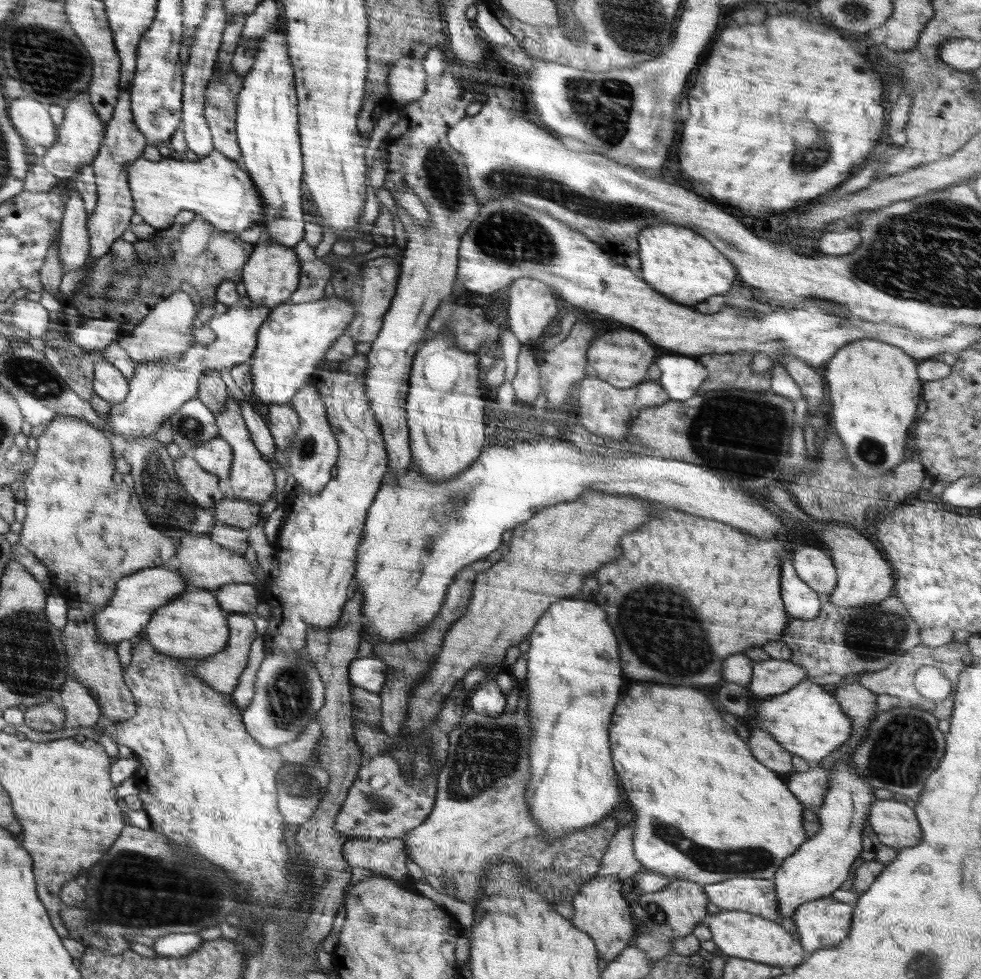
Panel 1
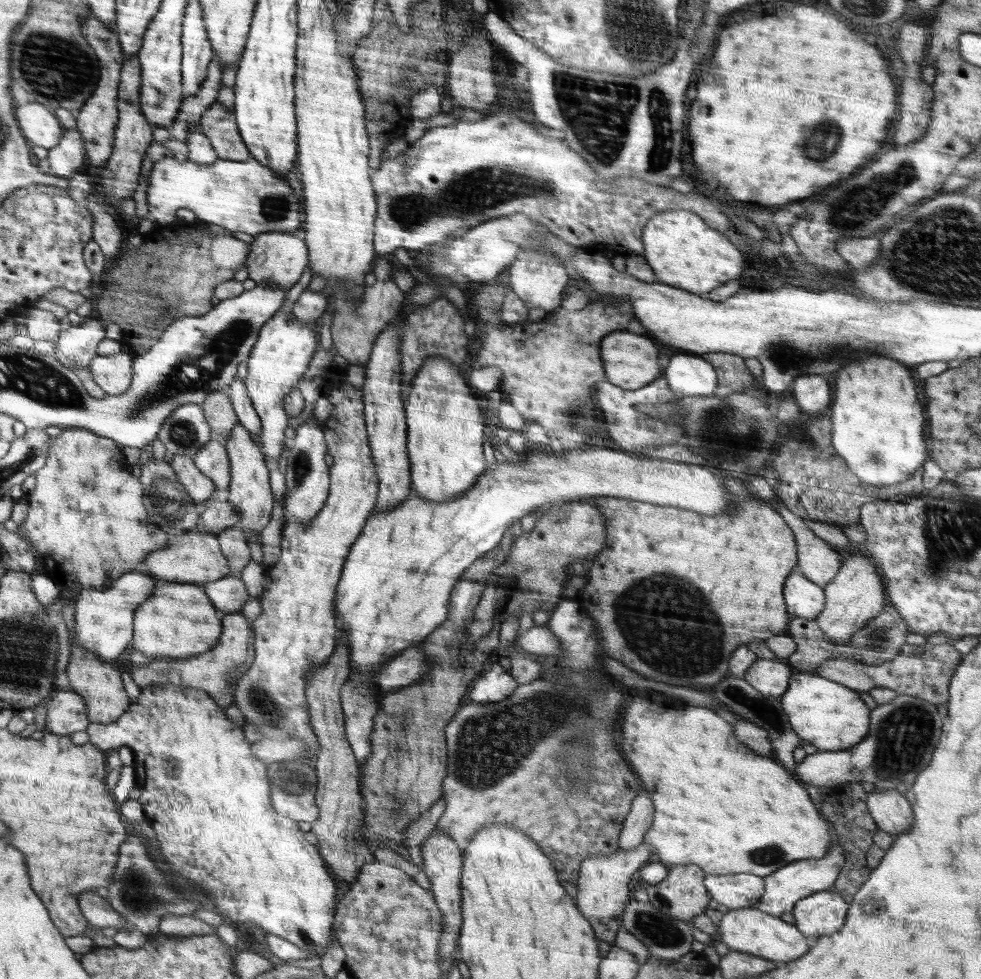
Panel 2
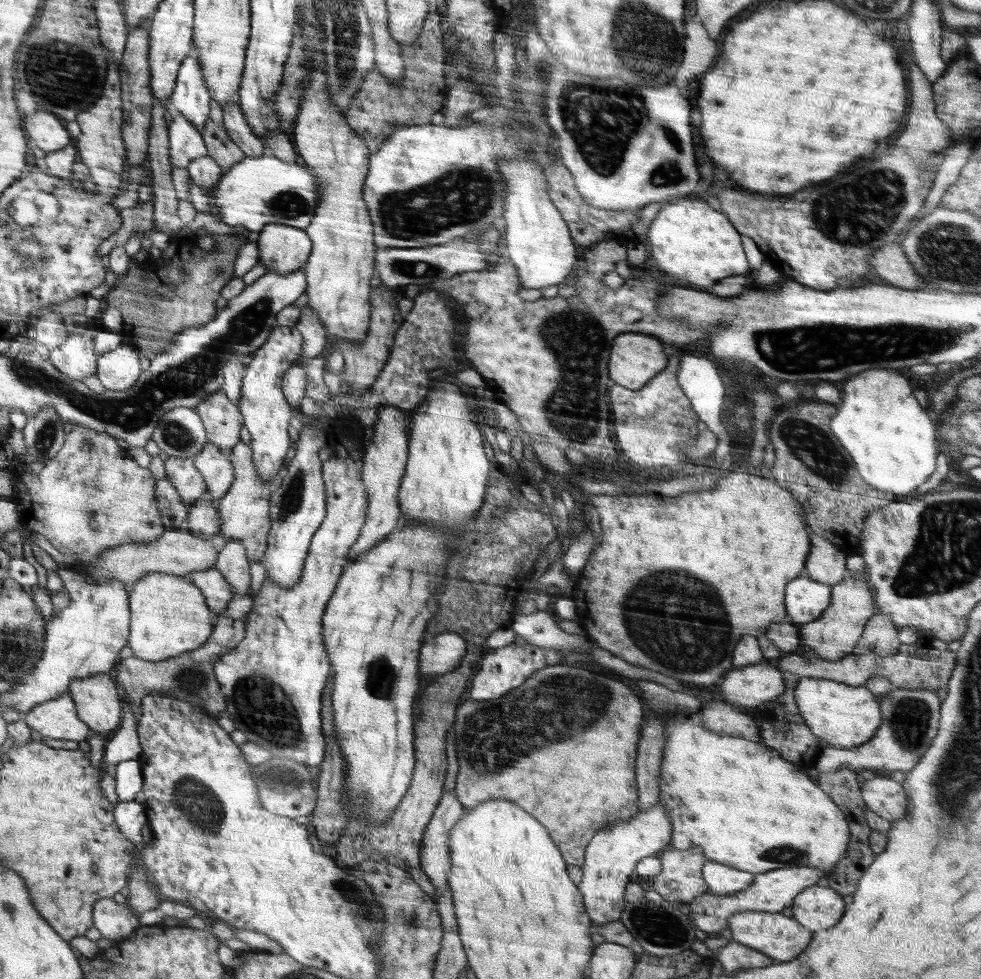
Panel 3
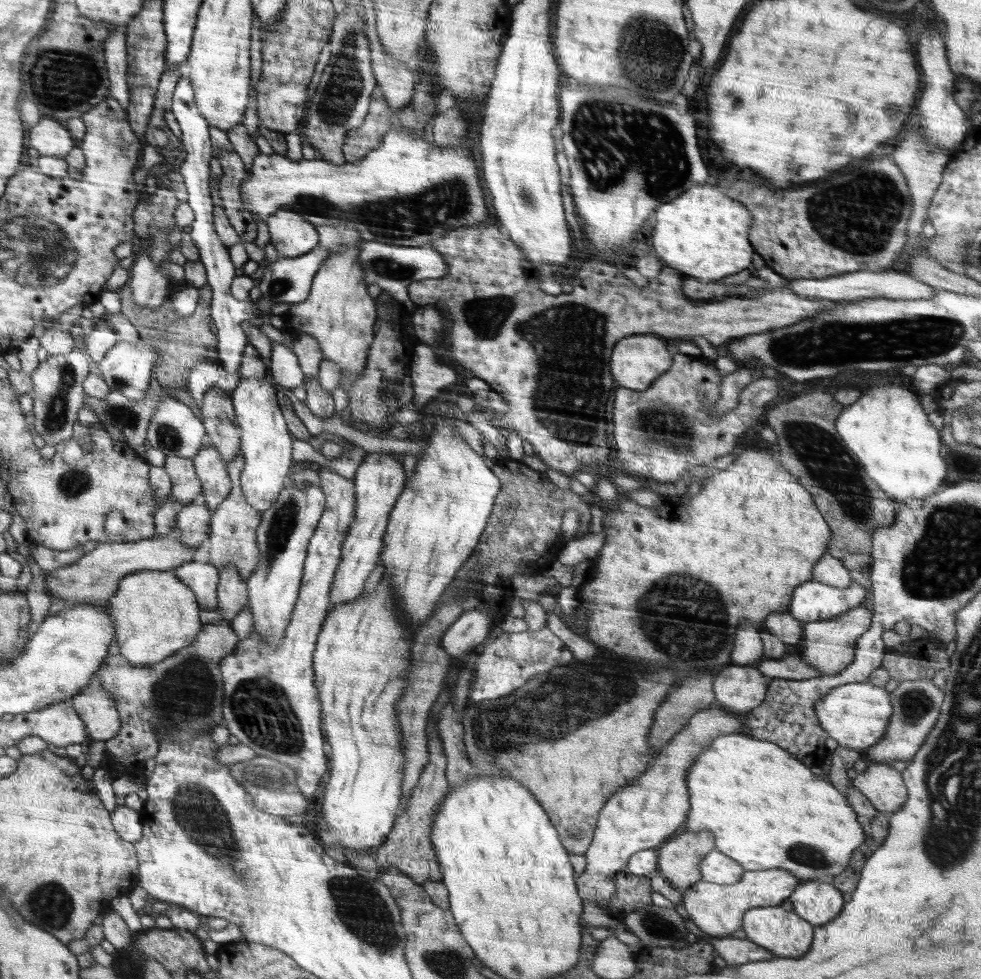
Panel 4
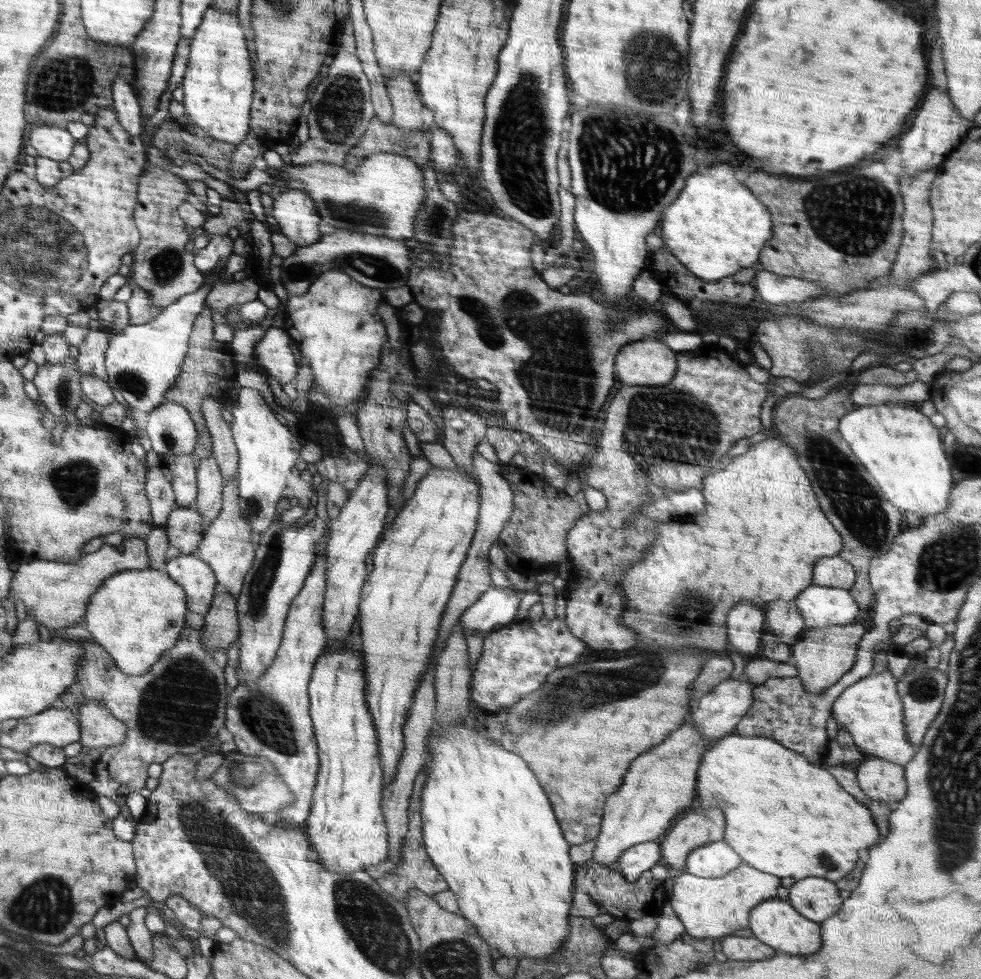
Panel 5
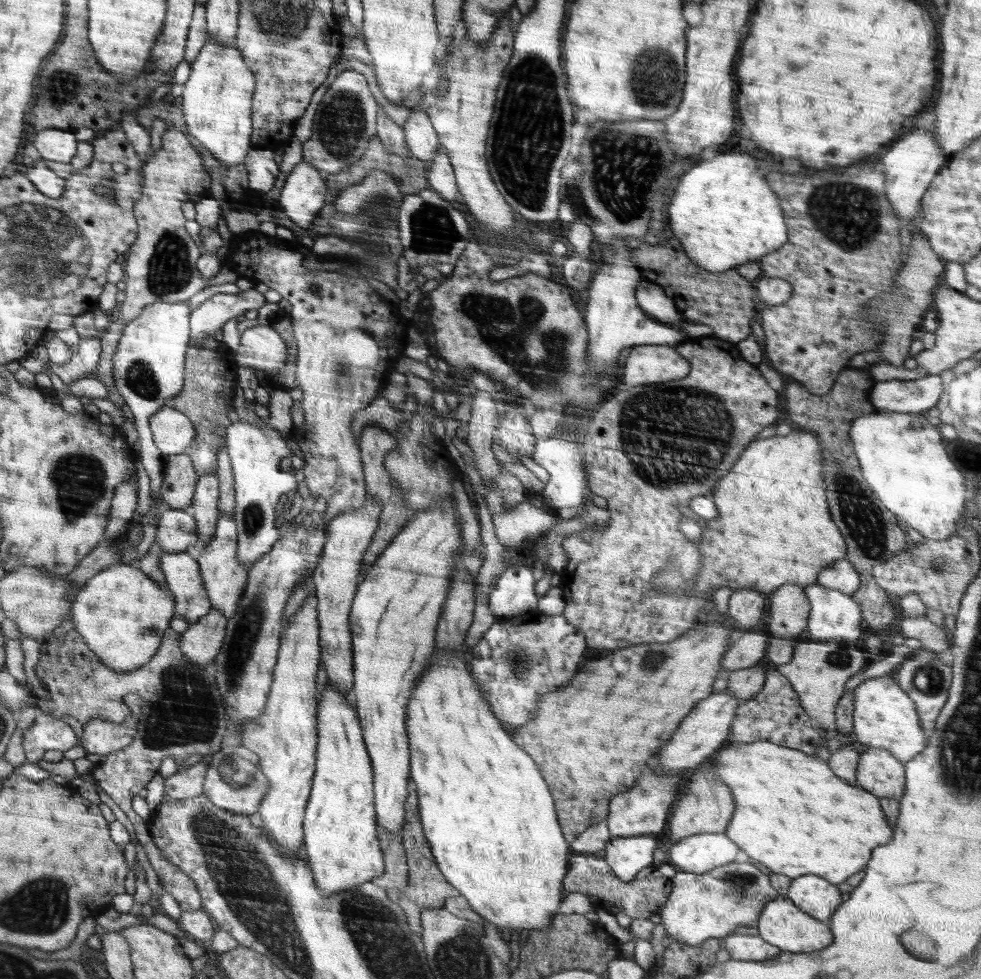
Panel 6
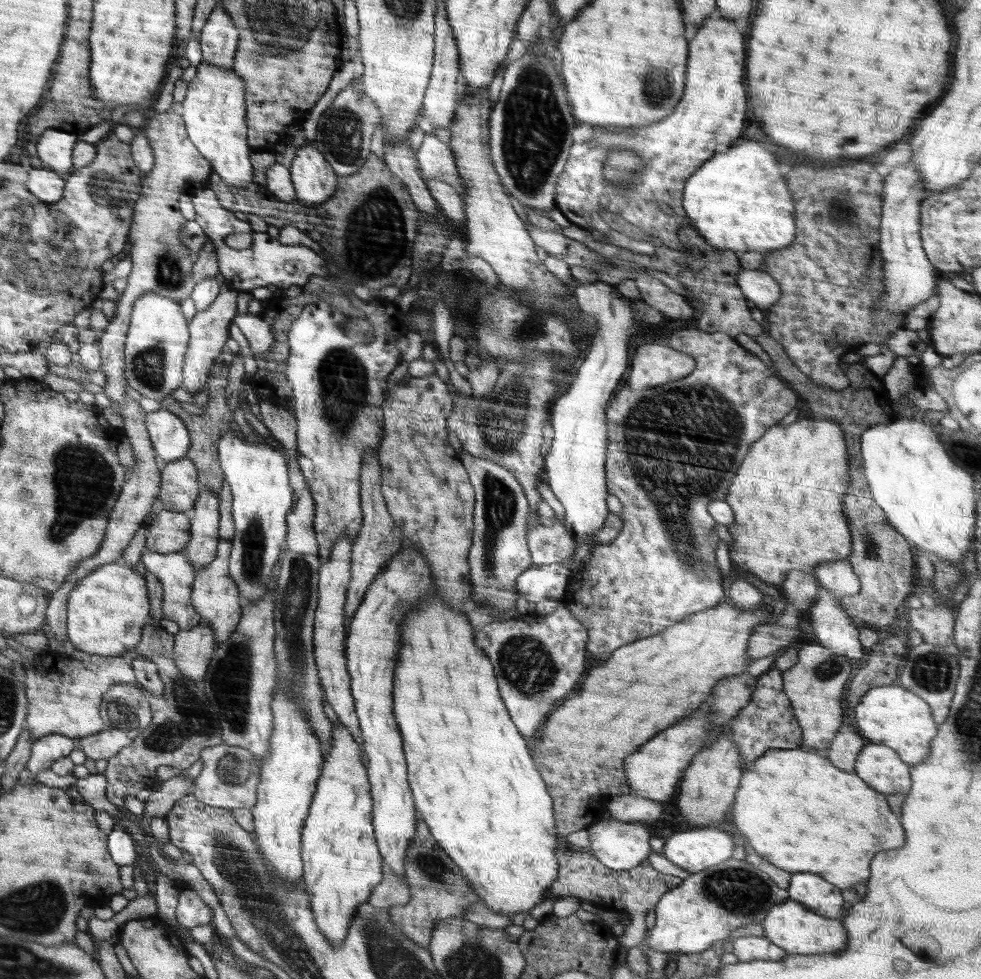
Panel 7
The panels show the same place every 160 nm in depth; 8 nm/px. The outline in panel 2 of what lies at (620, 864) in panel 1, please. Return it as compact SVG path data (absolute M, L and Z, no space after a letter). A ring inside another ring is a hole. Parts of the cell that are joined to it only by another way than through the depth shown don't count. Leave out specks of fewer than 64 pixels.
M640 783L637 797L631 804L631 809L624 819L621 833L619 834L617 849L628 850L638 847L643 842L645 832L653 821L654 807L649 799L647 790Z

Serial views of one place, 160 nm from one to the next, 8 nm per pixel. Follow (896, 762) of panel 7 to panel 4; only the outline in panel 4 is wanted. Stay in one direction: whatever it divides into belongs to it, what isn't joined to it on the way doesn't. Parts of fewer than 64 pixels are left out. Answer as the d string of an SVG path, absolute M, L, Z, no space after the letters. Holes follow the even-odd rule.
M874 762L852 779L853 784L879 812L898 812L907 801L907 788L894 765Z

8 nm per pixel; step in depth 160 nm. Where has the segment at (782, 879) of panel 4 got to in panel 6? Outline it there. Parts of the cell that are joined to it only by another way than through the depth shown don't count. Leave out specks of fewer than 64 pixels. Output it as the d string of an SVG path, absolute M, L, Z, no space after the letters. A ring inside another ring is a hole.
M730 862L729 864L718 866L705 874L693 874L679 870L672 878L673 888L667 901L660 910L661 922L666 927L667 941L678 941L688 946L701 945L708 939L719 939L734 933L738 926L754 926L761 910L768 904L769 900L775 899L777 890L772 888L769 876L762 874L756 866L740 862Z

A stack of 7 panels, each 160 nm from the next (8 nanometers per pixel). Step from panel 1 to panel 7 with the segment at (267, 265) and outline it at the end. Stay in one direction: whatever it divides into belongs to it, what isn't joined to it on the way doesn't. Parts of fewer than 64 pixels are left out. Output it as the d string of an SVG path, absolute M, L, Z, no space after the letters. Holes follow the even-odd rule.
M305 143L297 149L290 166L297 201L306 206L320 205L336 190L337 177L315 143Z

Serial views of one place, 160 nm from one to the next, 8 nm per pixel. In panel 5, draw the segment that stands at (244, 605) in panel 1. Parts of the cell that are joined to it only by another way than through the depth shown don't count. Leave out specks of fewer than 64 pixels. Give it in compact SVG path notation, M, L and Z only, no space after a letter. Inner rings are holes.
M192 554L173 557L164 566L166 571L185 589L189 610L205 615L219 591L211 566Z

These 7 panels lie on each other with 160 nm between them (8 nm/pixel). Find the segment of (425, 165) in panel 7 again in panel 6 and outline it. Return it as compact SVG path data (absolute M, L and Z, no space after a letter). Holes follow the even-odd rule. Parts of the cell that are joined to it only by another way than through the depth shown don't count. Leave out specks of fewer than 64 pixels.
M422 106L411 108L410 115L403 125L403 131L409 152L426 166L431 165L440 146L439 136Z

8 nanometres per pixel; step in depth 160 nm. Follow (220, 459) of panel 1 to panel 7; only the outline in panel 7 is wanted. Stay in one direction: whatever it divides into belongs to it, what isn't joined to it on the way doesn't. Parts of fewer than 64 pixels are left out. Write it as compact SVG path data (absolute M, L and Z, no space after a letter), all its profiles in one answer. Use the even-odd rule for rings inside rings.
M203 490L198 495L196 507L190 512L192 538L184 548L190 562L205 567L212 563L218 544L218 498L213 492Z

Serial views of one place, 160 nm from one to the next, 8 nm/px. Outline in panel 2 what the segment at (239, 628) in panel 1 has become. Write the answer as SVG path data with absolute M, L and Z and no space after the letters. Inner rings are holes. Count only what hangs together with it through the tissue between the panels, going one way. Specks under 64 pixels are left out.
M242 612L228 613L223 620L223 634L216 647L209 652L186 659L160 658L159 660L162 662L134 663L128 671L141 690L152 683L162 684L162 687L164 684L174 684L182 687L199 688L210 692L210 696L214 696L214 700L218 700L218 704L222 704L222 708L224 708L224 706L232 704L232 698L234 698L233 682L237 678L241 678L253 662L254 635L252 624L248 623L248 619L244 617Z

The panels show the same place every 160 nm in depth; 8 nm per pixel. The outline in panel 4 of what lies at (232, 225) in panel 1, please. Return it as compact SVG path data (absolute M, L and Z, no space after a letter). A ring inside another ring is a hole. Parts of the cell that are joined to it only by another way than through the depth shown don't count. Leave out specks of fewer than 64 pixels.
M386 131L378 148L371 150L364 158L356 163L345 163L342 165L334 165L324 158L316 158L314 160L294 160L290 161L289 158L280 156L279 154L264 154L259 152L252 164L252 170L249 170L247 176L241 182L241 201L244 208L253 216L266 220L270 218L275 212L282 210L283 208L291 208L295 210L306 222L313 224L314 226L320 226L326 223L348 223L352 225L359 233L363 240L370 240L376 242L390 243L396 246L414 246L423 247L430 245L435 240L440 240L447 232L454 230L454 228L460 228L461 226L476 226L477 224L491 222L488 218L488 211L486 210L486 204L483 200L482 187L480 186L480 180L478 179L478 168L474 161L474 155L470 149L462 146L462 142L456 146L446 145L444 148L439 147L430 136L420 136L408 131Z

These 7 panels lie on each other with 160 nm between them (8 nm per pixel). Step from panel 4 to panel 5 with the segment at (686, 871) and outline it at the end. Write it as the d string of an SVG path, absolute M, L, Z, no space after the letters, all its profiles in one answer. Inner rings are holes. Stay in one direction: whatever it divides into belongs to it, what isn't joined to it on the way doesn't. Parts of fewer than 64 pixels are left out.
M691 807L676 820L660 844L662 863L675 875L685 871L692 850L724 838L726 821L719 808Z

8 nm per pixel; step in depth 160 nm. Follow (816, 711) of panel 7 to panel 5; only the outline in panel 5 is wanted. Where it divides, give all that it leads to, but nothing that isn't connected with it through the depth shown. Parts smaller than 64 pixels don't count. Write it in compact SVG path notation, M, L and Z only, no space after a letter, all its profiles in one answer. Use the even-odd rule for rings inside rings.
M850 623L831 627L808 628L792 647L791 664L796 667L798 677L809 693L823 693L834 686L854 666L860 639L866 630L861 623Z

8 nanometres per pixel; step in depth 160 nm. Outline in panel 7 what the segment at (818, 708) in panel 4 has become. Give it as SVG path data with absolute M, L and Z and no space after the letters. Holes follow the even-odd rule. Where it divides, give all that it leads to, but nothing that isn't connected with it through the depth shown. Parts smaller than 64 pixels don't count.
M896 683L871 688L853 708L857 730L870 743L880 743L892 748L906 763L920 764L930 752L931 740L938 732L938 724L930 714L930 706L917 694Z

